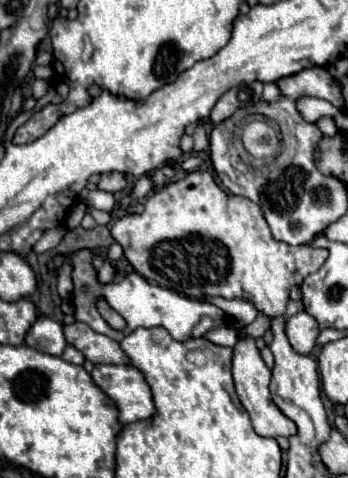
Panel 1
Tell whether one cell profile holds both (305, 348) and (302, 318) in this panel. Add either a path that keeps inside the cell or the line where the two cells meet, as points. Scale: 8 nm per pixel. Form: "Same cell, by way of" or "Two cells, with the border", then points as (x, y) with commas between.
Same cell, by way of (301, 333)

